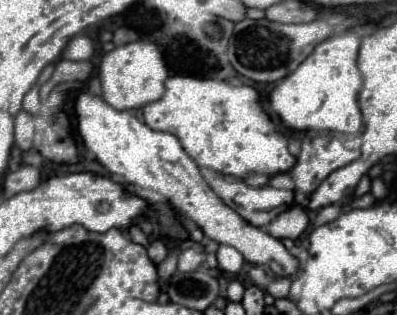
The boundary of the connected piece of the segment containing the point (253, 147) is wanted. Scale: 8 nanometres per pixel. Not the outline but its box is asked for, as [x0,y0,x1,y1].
[142,76,294,178]

